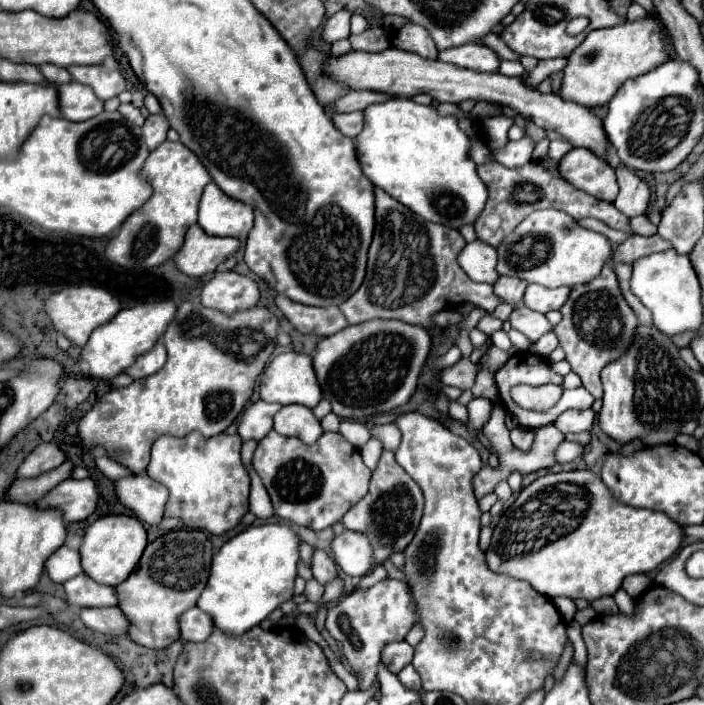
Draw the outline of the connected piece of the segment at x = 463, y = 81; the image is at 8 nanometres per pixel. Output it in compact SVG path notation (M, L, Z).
M387 48L383 52L371 54L371 52L349 52L341 58L335 58L335 62L329 62L325 66L325 72L335 76L339 82L345 82L353 90L375 90L385 92L393 96L411 98L415 94L429 94L437 102L463 102L463 100L487 100L501 106L511 106L521 116L533 120L543 130L553 130L565 140L571 142L575 148L587 148L599 158L607 158L607 146L609 138L603 130L601 118L595 116L585 106L579 106L577 102L567 102L559 98L557 94L541 94L539 90L531 90L523 84L521 78L509 78L499 72L481 74L467 68L457 68L453 64L441 62L441 60L425 60L417 54Z

